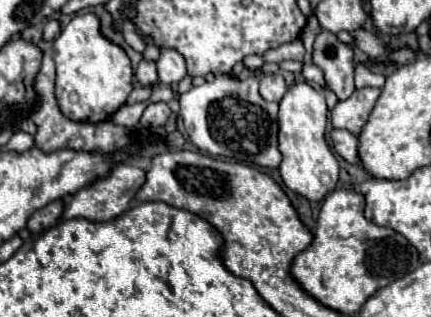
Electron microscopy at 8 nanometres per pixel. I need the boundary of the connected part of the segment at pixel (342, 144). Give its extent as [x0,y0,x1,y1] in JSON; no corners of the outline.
[329,128,359,164]

